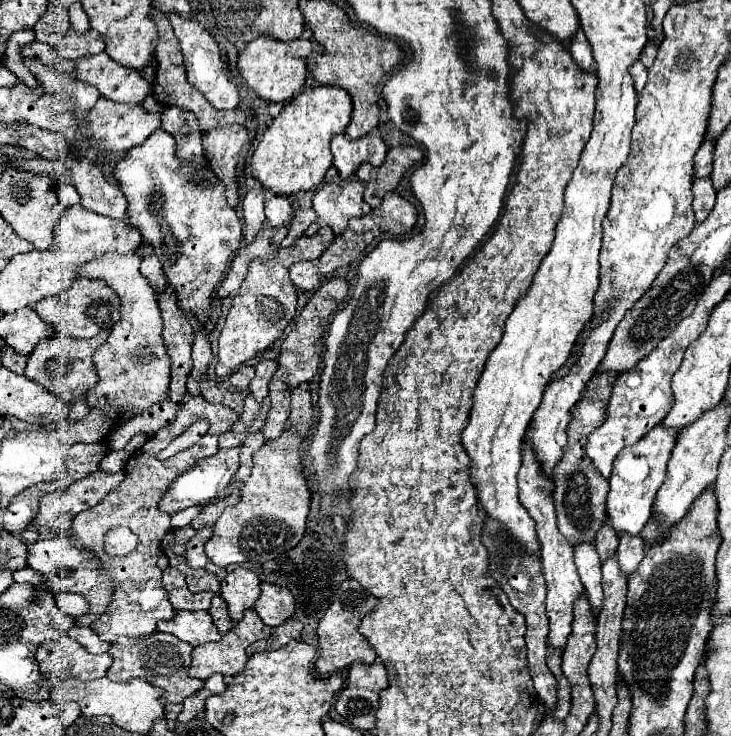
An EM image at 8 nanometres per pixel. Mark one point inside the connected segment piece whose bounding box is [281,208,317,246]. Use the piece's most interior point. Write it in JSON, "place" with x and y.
{"place":[302,220]}

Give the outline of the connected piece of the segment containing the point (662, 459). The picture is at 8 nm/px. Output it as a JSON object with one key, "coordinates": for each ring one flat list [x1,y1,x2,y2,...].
{"coordinates":[[657,424,653,432,645,434,645,440,639,440,637,444,619,452,617,460,613,462,613,472,609,478,611,490,607,496,607,514,617,532,629,532,635,536,649,520,655,494,665,480,667,462,671,450,675,448,677,434,679,432,673,432,673,428,665,428,663,424]]}

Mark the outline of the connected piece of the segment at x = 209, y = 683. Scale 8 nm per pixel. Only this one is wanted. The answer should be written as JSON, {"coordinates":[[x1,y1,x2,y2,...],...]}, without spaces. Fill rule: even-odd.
{"coordinates":[[213,674,211,678,205,680,205,690,207,690,209,694,225,692,225,686,227,686,227,682,225,682,225,678,223,678,221,674]]}

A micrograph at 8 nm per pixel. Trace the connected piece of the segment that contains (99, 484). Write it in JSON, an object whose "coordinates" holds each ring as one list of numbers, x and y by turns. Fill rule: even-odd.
{"coordinates":[[97,470,97,472,89,474,87,478,77,480,75,484,71,484,67,490,47,494,47,496,41,500,41,508,39,508,39,514,37,514,37,520,35,520,35,528,47,530,47,532,51,532,51,534,57,534,57,532,63,532,63,530,67,530,67,528,71,528,71,522,73,522,73,518,75,518,79,512,83,512,85,508,91,508,91,506,99,504,109,490,113,490,113,488,117,488,117,486,121,484,123,478,125,478,123,472,111,474,111,472,101,472,101,470]]}

